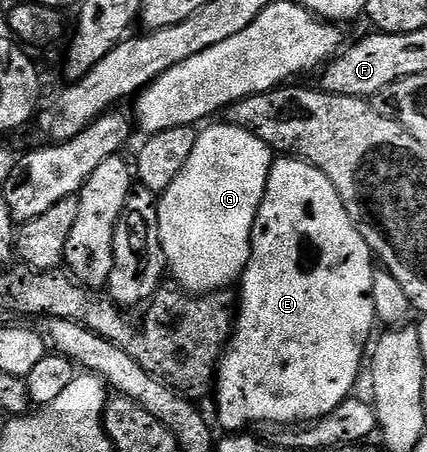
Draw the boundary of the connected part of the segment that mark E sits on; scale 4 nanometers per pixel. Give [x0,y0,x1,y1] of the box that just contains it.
[216,157,376,433]

